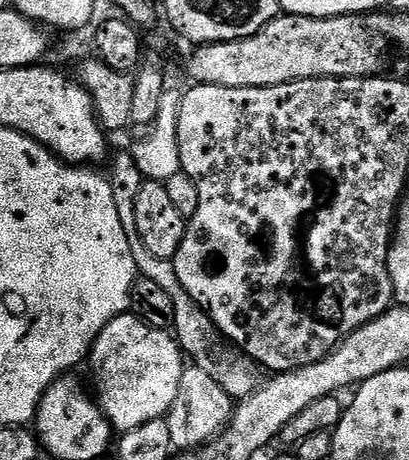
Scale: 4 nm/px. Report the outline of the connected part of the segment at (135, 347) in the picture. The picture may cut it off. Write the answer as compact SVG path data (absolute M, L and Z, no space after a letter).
M130 312L110 320L94 340L88 358L92 365L95 398L106 420L117 432L163 420L180 389L186 357L173 334L144 325Z

